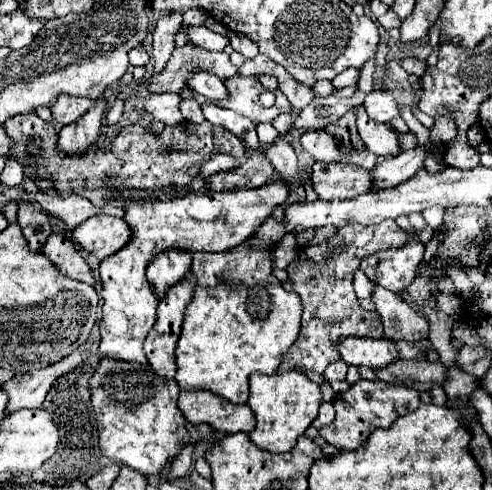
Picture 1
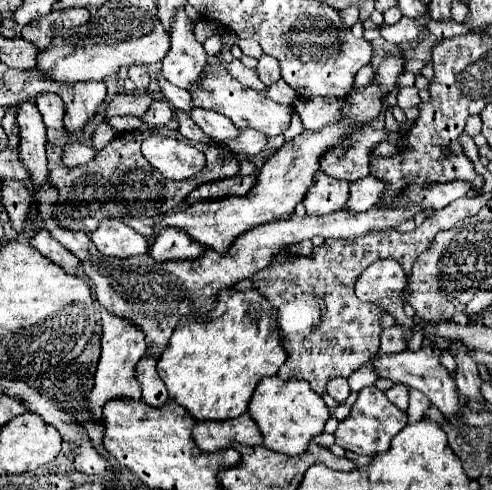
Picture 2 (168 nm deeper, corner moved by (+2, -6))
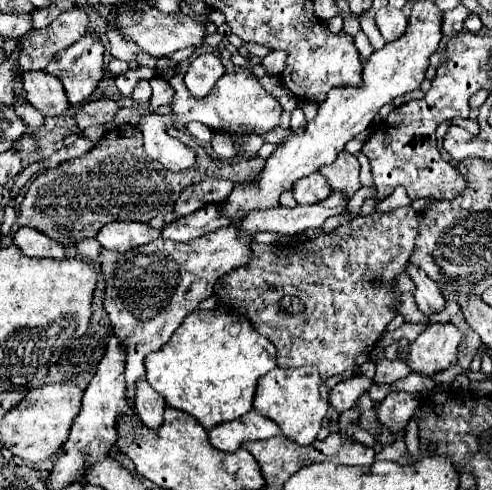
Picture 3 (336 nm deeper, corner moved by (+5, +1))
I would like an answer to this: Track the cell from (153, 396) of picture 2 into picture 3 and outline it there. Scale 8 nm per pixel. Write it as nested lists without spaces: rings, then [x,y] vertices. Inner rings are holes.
[[[136,381],[136,413],[148,427],[160,427],[162,413],[166,407],[166,401],[160,393],[154,391],[154,387],[148,381]]]

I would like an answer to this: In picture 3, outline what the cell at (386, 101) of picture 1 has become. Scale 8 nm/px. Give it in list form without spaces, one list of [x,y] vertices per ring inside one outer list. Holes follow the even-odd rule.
[[[348,151],[340,153],[340,157],[332,165],[326,165],[324,169],[320,169],[320,173],[328,179],[328,183],[332,185],[334,191],[344,189],[348,193],[348,197],[352,197],[360,189],[360,181],[358,181],[360,163],[358,163],[356,155],[352,155]]]

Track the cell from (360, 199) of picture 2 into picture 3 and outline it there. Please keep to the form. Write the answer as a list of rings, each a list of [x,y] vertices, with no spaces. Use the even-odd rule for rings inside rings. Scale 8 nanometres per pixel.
[[[334,191],[316,205],[298,205],[294,209],[280,207],[270,209],[268,213],[256,213],[256,217],[248,217],[248,221],[244,221],[244,229],[248,229],[248,233],[276,231],[284,235],[298,235],[306,229],[322,227],[326,219],[340,215],[346,209],[346,203],[348,197],[344,191]]]

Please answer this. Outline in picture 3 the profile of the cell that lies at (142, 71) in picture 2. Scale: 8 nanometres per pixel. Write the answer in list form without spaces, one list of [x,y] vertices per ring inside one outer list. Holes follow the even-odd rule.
[[[140,79],[140,81],[136,83],[136,87],[134,87],[132,99],[134,99],[136,103],[146,103],[146,101],[150,99],[150,95],[152,95],[152,89],[150,89],[148,79]]]

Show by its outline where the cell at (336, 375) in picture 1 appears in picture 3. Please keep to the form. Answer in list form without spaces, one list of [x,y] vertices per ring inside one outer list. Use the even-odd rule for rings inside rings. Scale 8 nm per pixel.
[[[356,375],[352,379],[344,379],[344,381],[336,383],[336,387],[330,391],[330,403],[336,407],[338,413],[344,413],[352,405],[356,405],[360,395],[364,391],[368,391],[370,385],[372,385],[372,381],[368,377],[364,377],[364,375]]]

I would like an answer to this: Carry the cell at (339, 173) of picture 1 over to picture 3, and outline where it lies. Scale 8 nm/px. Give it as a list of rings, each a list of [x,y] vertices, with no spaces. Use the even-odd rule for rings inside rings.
[[[312,173],[312,177],[304,177],[302,181],[296,181],[296,189],[294,189],[296,201],[300,205],[314,205],[324,197],[328,197],[330,193],[332,187],[326,181],[326,177],[320,173]]]

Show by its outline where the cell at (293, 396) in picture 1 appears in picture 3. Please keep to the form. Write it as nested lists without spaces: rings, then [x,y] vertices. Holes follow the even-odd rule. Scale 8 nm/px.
[[[312,367],[304,369],[272,369],[264,377],[258,379],[256,395],[254,395],[254,411],[272,419],[282,435],[298,445],[308,445],[316,439],[320,431],[320,423],[326,417],[328,409],[328,393],[324,381]]]

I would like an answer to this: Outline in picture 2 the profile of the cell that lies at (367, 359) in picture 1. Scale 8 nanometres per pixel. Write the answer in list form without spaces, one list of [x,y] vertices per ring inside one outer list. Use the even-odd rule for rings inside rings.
[[[437,342],[433,344],[423,344],[419,350],[403,350],[399,354],[391,354],[391,356],[381,356],[379,360],[375,360],[375,368],[379,372],[381,378],[389,378],[397,384],[405,384],[409,388],[417,388],[421,390],[431,402],[433,406],[437,406],[447,422],[453,422],[453,424],[459,424],[459,418],[457,418],[457,408],[461,406],[459,400],[457,400],[457,388],[455,388],[455,380],[451,378],[451,374],[447,372],[447,368],[439,362],[439,356],[445,352],[445,348],[441,348]]]

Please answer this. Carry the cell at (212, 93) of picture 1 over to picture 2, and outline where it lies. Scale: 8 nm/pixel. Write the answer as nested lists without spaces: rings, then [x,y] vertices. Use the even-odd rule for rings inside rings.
[[[179,8],[171,24],[171,50],[161,68],[163,76],[171,84],[185,90],[199,80],[199,74],[207,64],[207,54],[203,46],[195,40],[193,28],[195,24],[187,18],[185,10]]]

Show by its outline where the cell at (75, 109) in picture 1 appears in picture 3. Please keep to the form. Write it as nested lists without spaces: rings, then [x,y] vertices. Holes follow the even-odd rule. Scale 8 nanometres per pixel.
[[[24,71],[24,89],[30,105],[44,117],[60,117],[70,107],[60,81],[44,71]]]

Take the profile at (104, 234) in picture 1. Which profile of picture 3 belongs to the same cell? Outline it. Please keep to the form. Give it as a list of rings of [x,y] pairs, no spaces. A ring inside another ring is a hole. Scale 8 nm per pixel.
[[[114,221],[106,223],[96,239],[104,249],[134,249],[140,245],[146,245],[148,241],[154,241],[160,237],[160,231],[148,227],[146,223],[126,223],[126,221]]]

